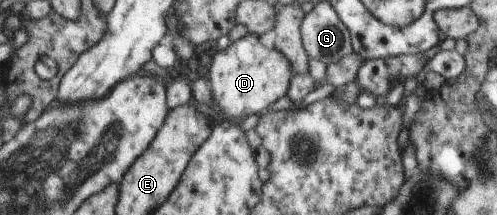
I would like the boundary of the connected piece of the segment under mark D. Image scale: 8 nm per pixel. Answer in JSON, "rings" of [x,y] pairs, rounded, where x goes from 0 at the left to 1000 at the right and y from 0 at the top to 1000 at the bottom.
{"rings":[[[501,153],[451,233],[439,233],[416,353],[429,460],[445,502],[441,549],[477,563],[479,549],[493,553],[505,530],[529,521],[584,419],[586,344],[584,279],[561,228],[533,219],[515,158]]]}

